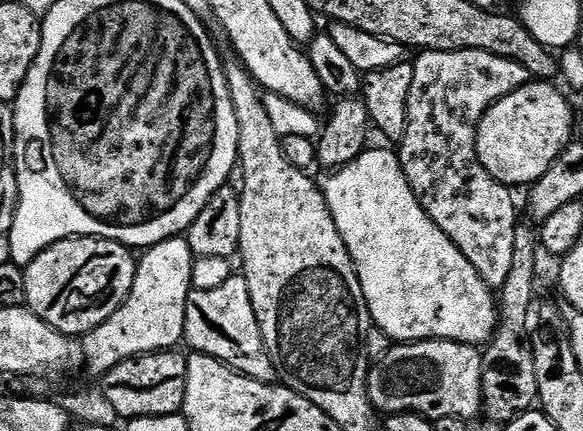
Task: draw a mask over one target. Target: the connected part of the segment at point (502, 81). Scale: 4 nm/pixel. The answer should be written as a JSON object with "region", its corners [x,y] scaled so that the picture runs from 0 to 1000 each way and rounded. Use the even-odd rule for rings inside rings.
{"region":[[[724,116],[714,130],[717,135],[707,137],[705,144],[708,183],[705,186],[705,223],[698,232],[698,306],[688,318],[684,332],[688,394],[698,408],[719,473],[729,485],[736,508],[775,557],[780,575],[787,575],[787,585],[794,585],[794,594],[801,594],[801,603],[818,624],[822,640],[837,664],[856,668],[866,657],[870,640],[877,640],[880,596],[883,594],[883,529],[890,520],[890,506],[887,506],[887,478],[880,471],[882,443],[868,432],[864,422],[851,422],[842,408],[842,399],[835,399],[835,390],[828,390],[828,381],[822,371],[818,360],[818,299],[828,278],[828,269],[856,230],[868,227],[870,220],[883,213],[894,200],[902,200],[911,188],[911,176],[904,167],[904,158],[897,158],[897,148],[883,148],[877,139],[858,135],[842,121],[828,121],[827,116]]]}

